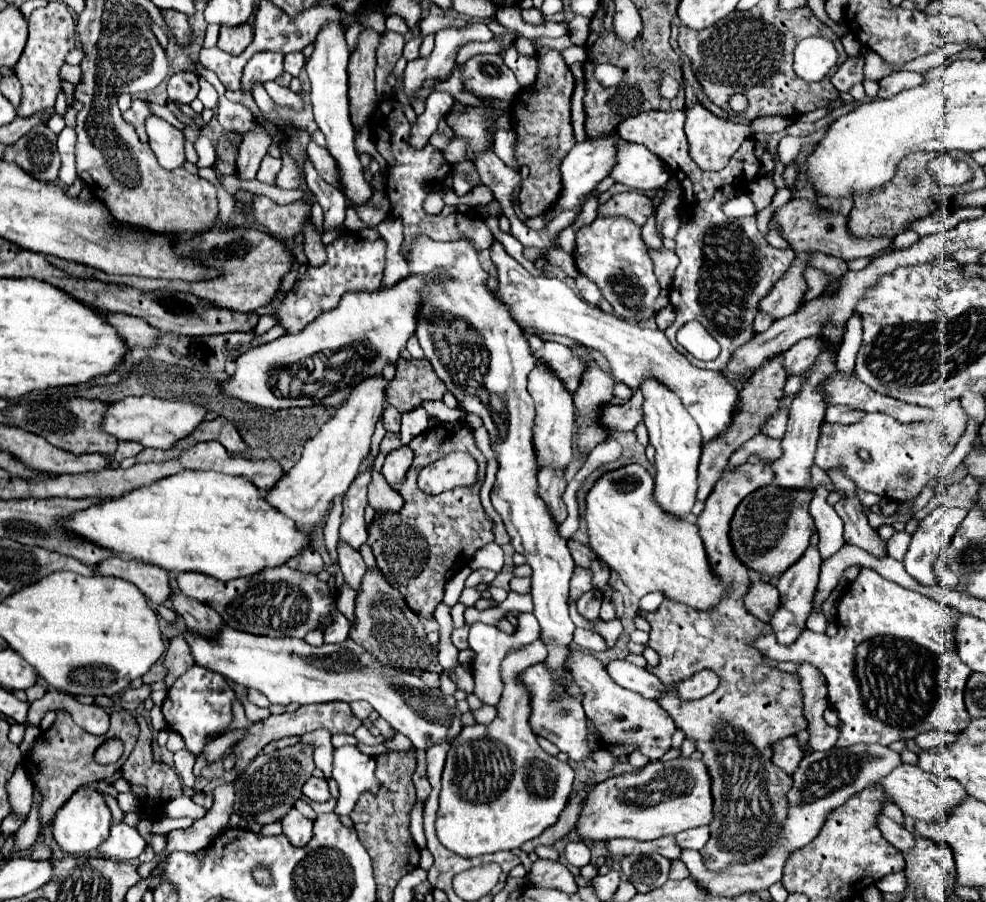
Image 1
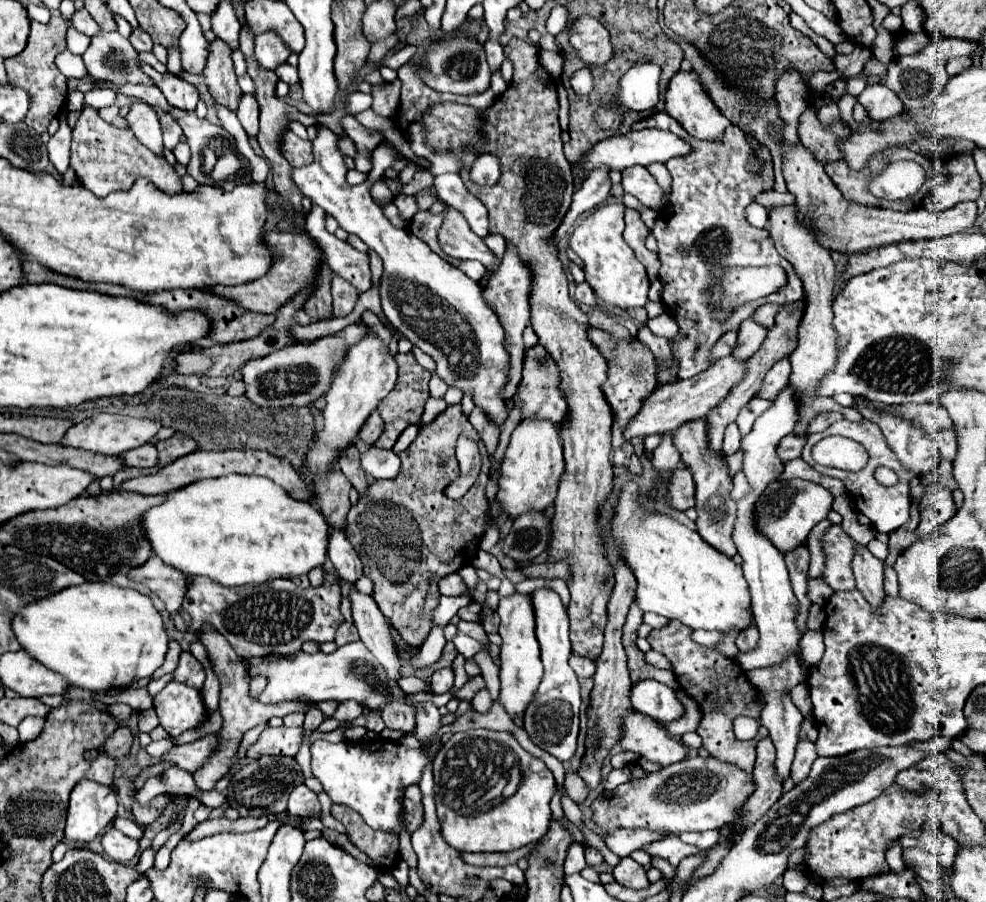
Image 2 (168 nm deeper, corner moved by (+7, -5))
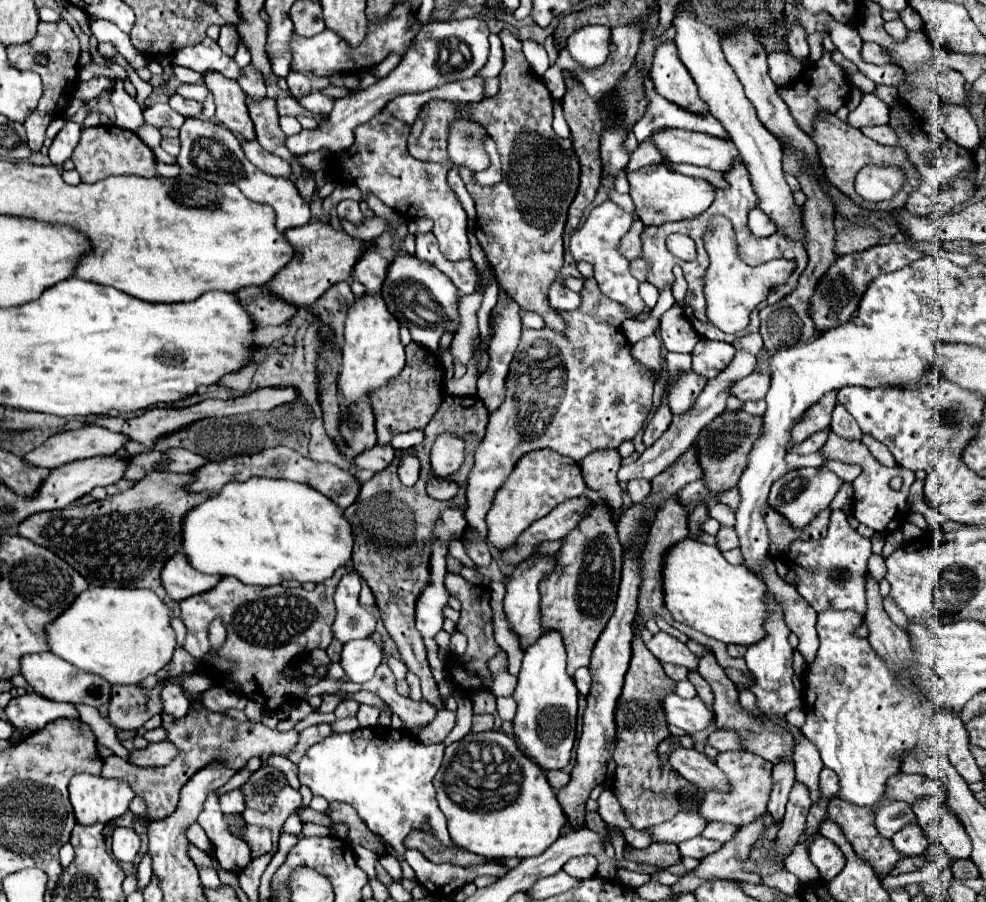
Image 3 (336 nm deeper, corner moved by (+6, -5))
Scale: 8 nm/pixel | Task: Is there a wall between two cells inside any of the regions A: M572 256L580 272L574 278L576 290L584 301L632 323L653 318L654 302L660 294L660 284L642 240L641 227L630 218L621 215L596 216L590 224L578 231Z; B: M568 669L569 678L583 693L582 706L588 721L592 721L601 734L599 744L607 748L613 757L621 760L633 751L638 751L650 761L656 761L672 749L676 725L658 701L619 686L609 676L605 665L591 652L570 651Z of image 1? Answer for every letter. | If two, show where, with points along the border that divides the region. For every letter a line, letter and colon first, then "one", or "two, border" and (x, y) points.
A: two, border (580, 274), (582, 273), (586, 276), (597, 287), (614, 312)
B: one

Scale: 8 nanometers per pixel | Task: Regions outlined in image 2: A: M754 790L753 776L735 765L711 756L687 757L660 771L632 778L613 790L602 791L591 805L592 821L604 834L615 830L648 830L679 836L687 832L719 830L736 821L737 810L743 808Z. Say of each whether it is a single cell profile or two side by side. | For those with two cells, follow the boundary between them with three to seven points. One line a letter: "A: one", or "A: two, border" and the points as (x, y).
A: one

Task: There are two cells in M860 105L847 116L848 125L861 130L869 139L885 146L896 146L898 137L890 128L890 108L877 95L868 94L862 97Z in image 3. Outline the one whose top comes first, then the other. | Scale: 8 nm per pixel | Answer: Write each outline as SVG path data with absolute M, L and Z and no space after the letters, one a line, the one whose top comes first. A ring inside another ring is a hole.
M868 94L862 97L860 105L847 116L848 125L857 129L889 124L890 108L877 95Z
M887 125L871 126L864 129L860 129L863 135L869 137L869 139L878 141L885 146L896 146L898 137L894 130Z

